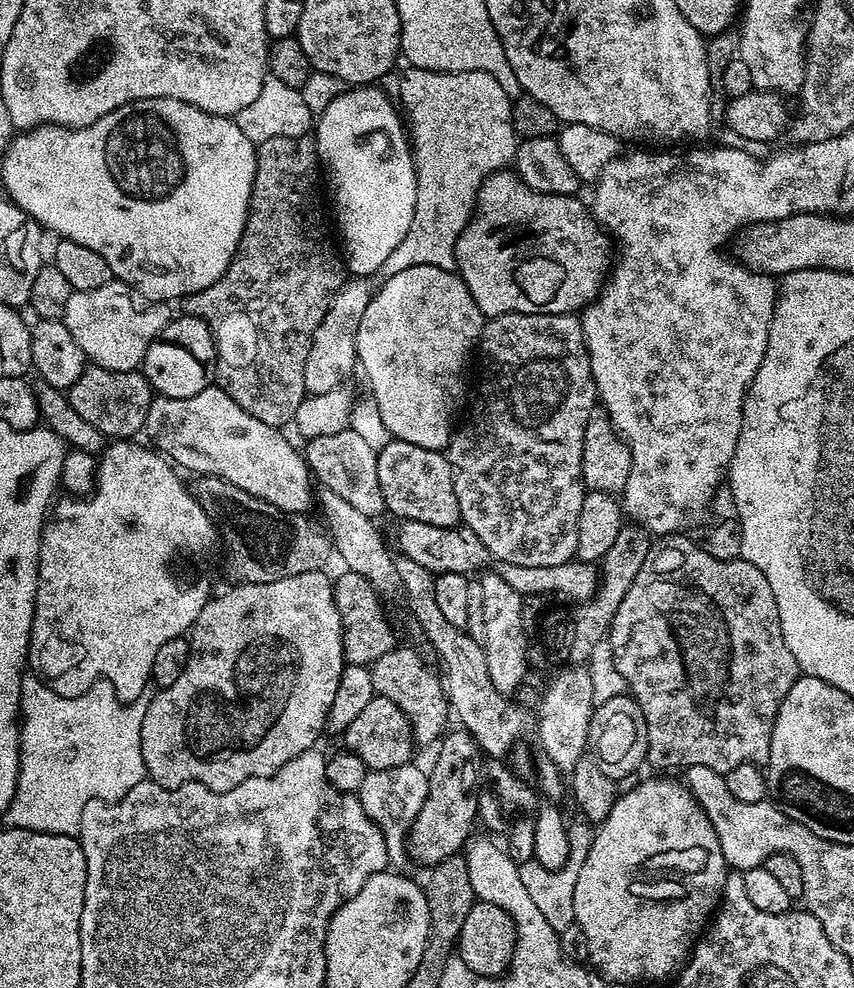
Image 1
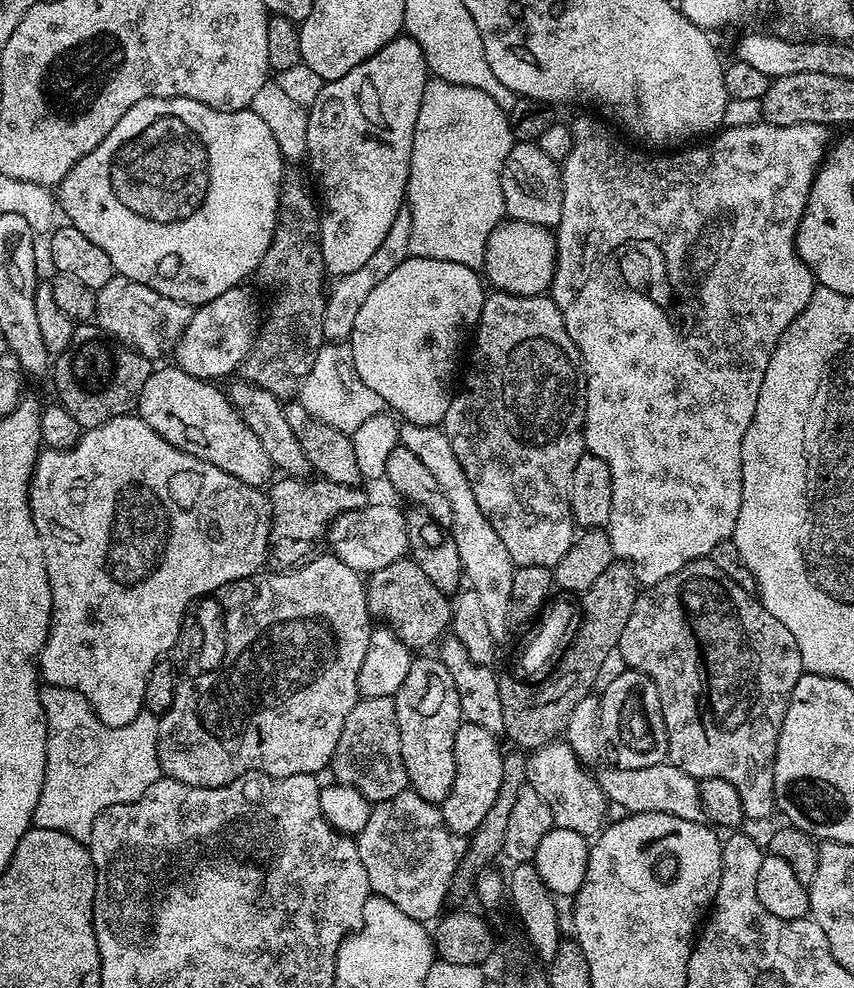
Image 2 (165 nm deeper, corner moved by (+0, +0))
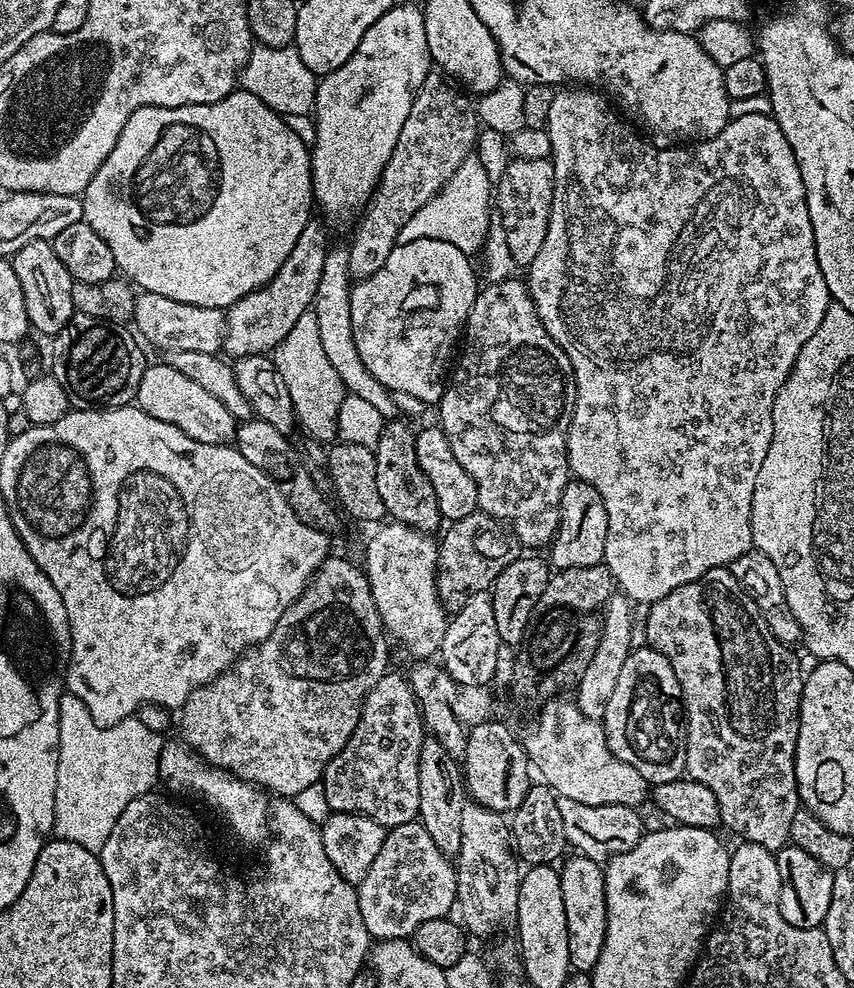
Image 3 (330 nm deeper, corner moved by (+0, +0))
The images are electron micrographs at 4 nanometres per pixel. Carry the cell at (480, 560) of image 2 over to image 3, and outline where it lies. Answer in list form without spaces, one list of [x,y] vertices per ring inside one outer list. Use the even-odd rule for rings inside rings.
[[[344,244],[341,246],[331,245],[327,252],[325,265],[322,268],[322,278],[319,279],[318,290],[312,307],[312,311],[318,320],[322,349],[338,372],[345,391],[349,395],[358,396],[365,399],[366,402],[372,403],[385,418],[385,421],[397,419],[400,413],[392,402],[391,392],[370,374],[365,363],[362,362],[361,355],[358,354],[357,343],[354,342],[353,319],[350,318],[351,285],[348,247]]]

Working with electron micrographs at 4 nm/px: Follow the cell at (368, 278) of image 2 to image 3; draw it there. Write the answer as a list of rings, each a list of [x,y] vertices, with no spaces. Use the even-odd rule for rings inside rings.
[[[436,70],[429,71],[422,86],[418,86],[410,115],[402,126],[402,134],[398,134],[398,146],[394,146],[394,154],[390,154],[390,162],[386,162],[382,178],[356,224],[352,242],[347,245],[352,278],[374,274],[384,265],[386,258],[390,258],[390,250],[397,246],[402,226],[406,226],[406,222],[438,194],[454,170],[473,155],[477,147],[478,117],[473,101],[467,98],[448,76]]]

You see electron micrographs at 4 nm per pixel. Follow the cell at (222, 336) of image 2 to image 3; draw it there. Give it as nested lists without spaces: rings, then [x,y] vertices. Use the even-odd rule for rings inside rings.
[[[316,218],[309,219],[302,234],[298,234],[294,250],[290,250],[286,262],[282,262],[278,274],[274,274],[270,282],[238,298],[238,302],[227,308],[222,348],[225,353],[229,352],[229,357],[262,356],[271,353],[282,342],[286,334],[293,329],[294,322],[313,307],[329,247],[327,230],[316,221]]]

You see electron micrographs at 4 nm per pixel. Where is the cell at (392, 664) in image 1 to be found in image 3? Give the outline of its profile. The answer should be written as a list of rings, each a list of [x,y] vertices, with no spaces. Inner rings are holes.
[[[431,738],[425,739],[418,758],[418,821],[442,854],[455,858],[462,844],[462,810],[466,803],[466,789],[457,757],[448,753],[441,744]]]

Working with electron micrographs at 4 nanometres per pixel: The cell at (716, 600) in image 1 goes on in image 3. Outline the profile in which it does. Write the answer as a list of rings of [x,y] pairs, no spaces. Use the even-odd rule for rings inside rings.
[[[715,568],[702,578],[694,582],[686,582],[686,586],[678,586],[670,590],[660,600],[647,605],[648,617],[644,620],[644,636],[647,647],[658,650],[670,662],[674,674],[678,678],[680,687],[680,698],[682,701],[682,720],[686,725],[684,732],[684,745],[686,746],[686,758],[684,759],[684,771],[687,779],[694,782],[702,782],[702,786],[710,786],[711,793],[718,802],[720,811],[720,824],[728,827],[734,835],[745,844],[757,844],[772,853],[777,853],[781,848],[789,843],[790,821],[794,819],[794,814],[801,811],[802,805],[798,786],[796,785],[796,747],[798,746],[798,726],[800,725],[800,699],[804,689],[805,673],[800,672],[800,660],[795,656],[793,649],[789,645],[778,642],[774,634],[770,634],[770,626],[762,622],[762,614],[758,614],[758,606],[750,602],[750,598],[734,582],[731,571],[728,568]]]

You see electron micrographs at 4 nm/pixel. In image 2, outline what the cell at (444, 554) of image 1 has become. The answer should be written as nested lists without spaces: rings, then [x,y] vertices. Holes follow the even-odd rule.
[[[369,502],[362,509],[344,512],[329,525],[326,544],[332,547],[329,548],[331,555],[346,562],[346,566],[350,566],[358,573],[371,574],[382,570],[382,566],[390,566],[395,560],[403,560],[409,555],[404,512],[396,509],[392,504],[375,504],[375,502]]]

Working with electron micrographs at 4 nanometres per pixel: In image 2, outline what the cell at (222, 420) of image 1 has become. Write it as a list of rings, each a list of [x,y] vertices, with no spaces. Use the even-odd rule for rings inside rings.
[[[175,366],[157,367],[142,386],[138,414],[170,446],[178,446],[178,450],[194,454],[194,458],[202,458],[202,462],[210,462],[210,466],[218,466],[218,470],[226,470],[242,482],[264,486],[273,479],[274,469],[266,450],[262,450],[262,442],[242,422],[225,389],[215,383],[194,378]]]

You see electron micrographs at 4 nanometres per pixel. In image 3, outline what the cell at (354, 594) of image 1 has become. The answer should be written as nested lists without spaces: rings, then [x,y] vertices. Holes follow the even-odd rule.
[[[479,510],[461,520],[451,521],[447,527],[443,529],[444,537],[438,540],[436,589],[445,609],[455,614],[466,598],[491,589],[498,574],[522,555],[522,545],[507,527]]]

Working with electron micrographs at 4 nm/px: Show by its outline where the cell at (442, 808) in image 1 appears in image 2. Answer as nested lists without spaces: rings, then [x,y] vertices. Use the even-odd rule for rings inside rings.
[[[461,723],[458,734],[454,734],[454,786],[450,786],[450,794],[444,799],[442,805],[443,822],[449,831],[457,837],[471,837],[474,830],[478,830],[482,818],[494,806],[494,798],[498,798],[498,790],[502,786],[502,762],[504,761],[504,752],[498,741],[497,733],[486,730],[486,726],[477,724]]]

